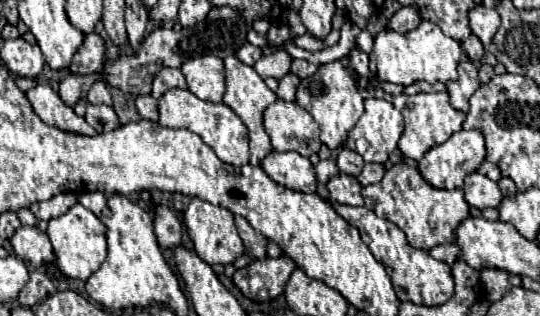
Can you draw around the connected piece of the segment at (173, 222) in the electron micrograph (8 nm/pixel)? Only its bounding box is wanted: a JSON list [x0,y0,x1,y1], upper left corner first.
[154,206,182,248]

